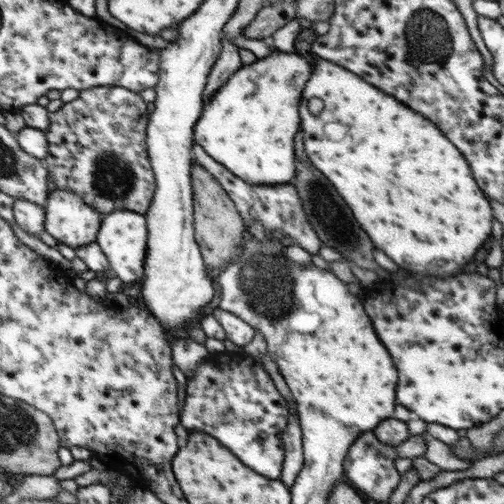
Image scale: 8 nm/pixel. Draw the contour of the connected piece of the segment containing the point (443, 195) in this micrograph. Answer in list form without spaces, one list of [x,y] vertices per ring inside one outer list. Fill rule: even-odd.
[[[317,55],[314,59],[312,76],[306,82],[300,102],[304,146],[310,162],[336,186],[374,246],[398,266],[416,272],[417,278],[444,278],[472,268],[470,260],[492,232],[492,208],[476,186],[470,166],[458,148],[422,114],[412,112],[408,106],[402,106],[402,102],[396,102],[396,98],[382,94],[345,68]],[[310,98],[320,98],[324,102],[318,120],[312,120],[308,112]]]

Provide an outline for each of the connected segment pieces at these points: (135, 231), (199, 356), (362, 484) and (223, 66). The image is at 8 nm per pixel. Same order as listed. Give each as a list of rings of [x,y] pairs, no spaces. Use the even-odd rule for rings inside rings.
[[[130,210],[114,211],[103,216],[101,220],[95,244],[107,256],[109,265],[123,282],[124,287],[135,282],[141,282],[145,273],[146,239],[148,239],[148,230],[146,228],[146,217]]]
[[[176,337],[171,342],[171,358],[188,379],[193,377],[197,366],[209,356],[209,351],[203,344],[194,339]]]
[[[373,431],[363,432],[350,446],[344,461],[345,480],[352,485],[364,498],[370,497],[379,502],[388,502],[392,492],[400,484],[401,474],[394,467],[398,452],[378,440]]]
[[[222,39],[222,50],[215,65],[211,68],[207,78],[207,85],[203,99],[210,100],[216,91],[235,73],[241,66],[239,48],[228,39]]]

